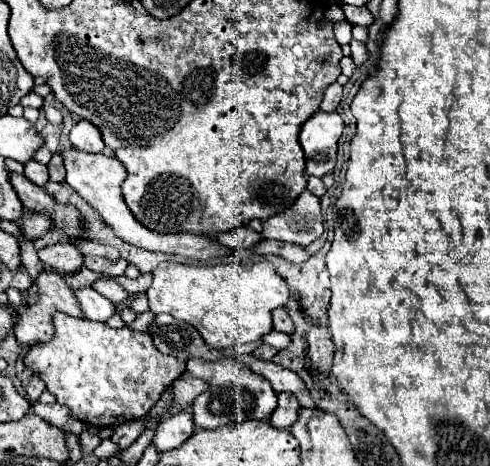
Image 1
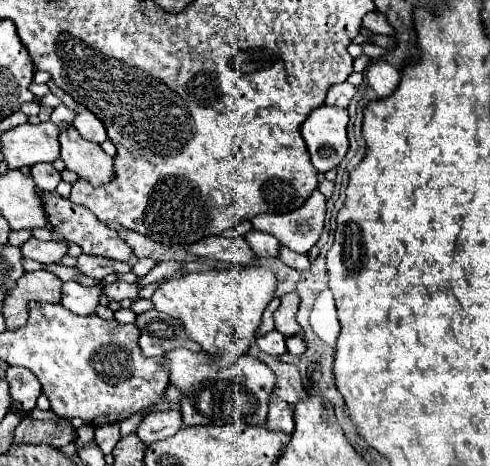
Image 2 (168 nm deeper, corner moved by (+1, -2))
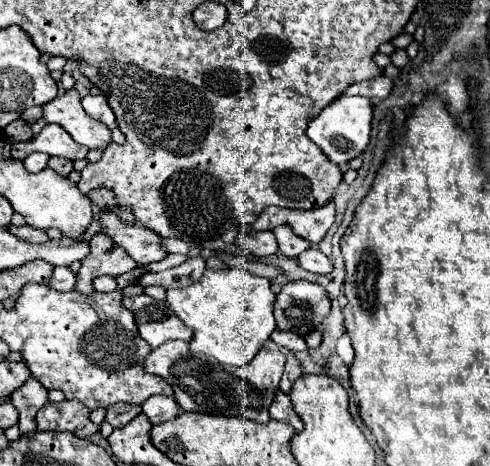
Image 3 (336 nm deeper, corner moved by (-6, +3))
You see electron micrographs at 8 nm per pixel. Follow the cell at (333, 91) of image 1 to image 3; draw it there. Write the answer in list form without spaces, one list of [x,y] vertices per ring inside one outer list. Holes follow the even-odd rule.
[[[378,76],[378,78],[372,78],[372,80],[364,80],[364,82],[352,84],[344,94],[346,96],[368,96],[374,102],[380,102],[380,100],[384,100],[384,98],[390,96],[392,86],[394,86],[392,78]]]

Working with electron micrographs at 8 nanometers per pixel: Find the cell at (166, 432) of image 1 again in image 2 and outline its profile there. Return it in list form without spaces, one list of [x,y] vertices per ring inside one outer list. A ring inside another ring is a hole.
[[[163,411],[163,413],[149,413],[139,429],[137,429],[137,437],[143,441],[145,447],[149,447],[155,441],[163,441],[171,435],[175,435],[183,425],[181,413],[179,411]]]

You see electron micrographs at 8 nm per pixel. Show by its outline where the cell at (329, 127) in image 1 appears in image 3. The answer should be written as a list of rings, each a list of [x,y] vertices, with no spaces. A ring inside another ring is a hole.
[[[340,96],[332,104],[328,104],[310,124],[308,124],[308,138],[334,162],[334,164],[348,164],[352,158],[360,156],[368,142],[370,142],[370,122],[372,122],[372,100],[364,96]]]

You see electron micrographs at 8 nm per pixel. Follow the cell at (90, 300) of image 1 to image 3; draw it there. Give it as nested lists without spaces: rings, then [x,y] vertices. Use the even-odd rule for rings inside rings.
[[[56,266],[54,272],[52,272],[52,278],[50,278],[50,286],[54,290],[60,290],[60,292],[68,292],[68,290],[74,290],[74,272],[66,266]]]

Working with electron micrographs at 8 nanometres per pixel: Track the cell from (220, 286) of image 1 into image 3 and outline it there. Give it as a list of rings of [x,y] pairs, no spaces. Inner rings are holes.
[[[242,268],[230,270],[208,270],[202,280],[186,288],[168,290],[166,302],[176,312],[176,316],[192,328],[192,340],[188,342],[190,352],[206,354],[222,364],[246,366],[276,330],[274,320],[274,292],[270,290],[270,280],[250,274]]]

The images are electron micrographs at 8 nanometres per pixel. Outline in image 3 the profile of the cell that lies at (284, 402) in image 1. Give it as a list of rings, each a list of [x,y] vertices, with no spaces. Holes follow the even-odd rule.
[[[276,392],[276,398],[270,406],[270,418],[288,422],[297,433],[301,432],[304,427],[299,416],[294,412],[291,401],[288,400],[288,396],[284,392]]]

